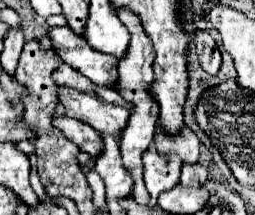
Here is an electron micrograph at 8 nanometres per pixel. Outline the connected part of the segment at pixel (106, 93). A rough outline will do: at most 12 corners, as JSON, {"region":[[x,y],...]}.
{"region":[[97,86],[96,94],[107,103],[131,109],[116,90]]}

